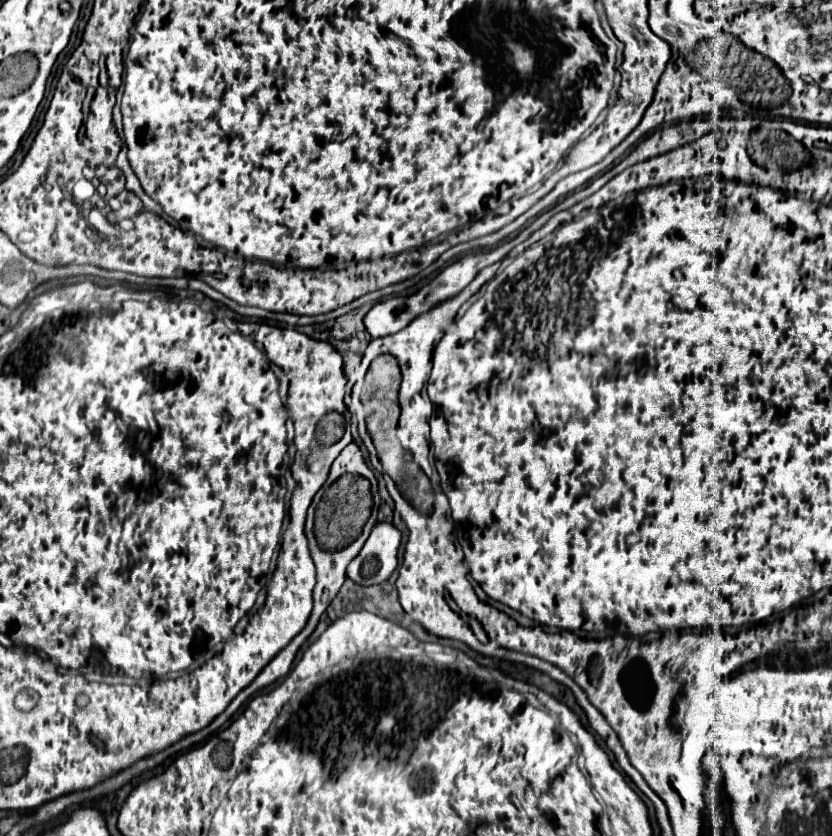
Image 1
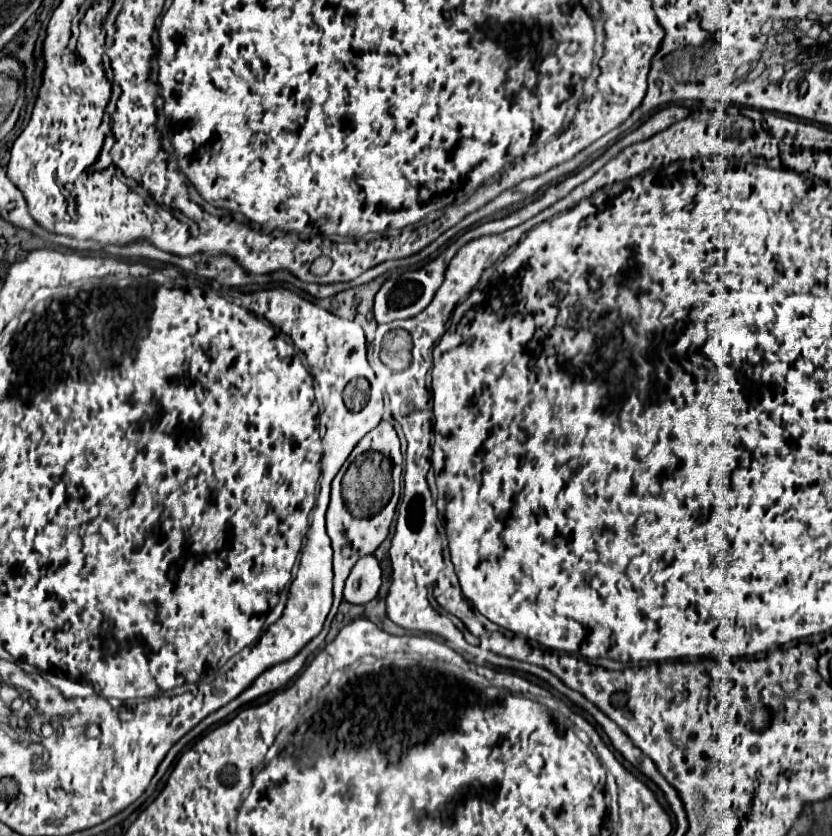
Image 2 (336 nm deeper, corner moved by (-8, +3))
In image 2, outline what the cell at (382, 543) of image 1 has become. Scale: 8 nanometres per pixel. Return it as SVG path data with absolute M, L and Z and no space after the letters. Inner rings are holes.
M374 555L362 557L354 565L350 577L346 579L344 599L348 603L364 605L364 603L372 601L378 595L380 585L382 585L382 567L380 567L380 561Z

